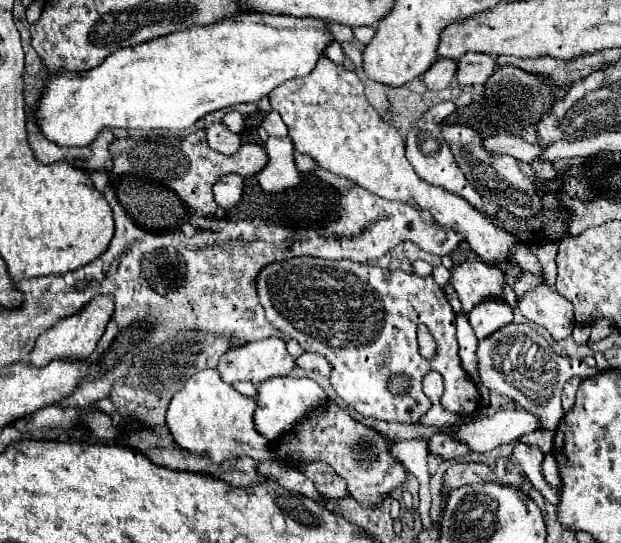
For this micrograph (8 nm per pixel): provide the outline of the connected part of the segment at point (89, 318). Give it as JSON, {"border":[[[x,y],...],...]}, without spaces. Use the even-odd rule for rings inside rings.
{"border":[[[98,294],[82,310],[74,312],[72,316],[60,318],[58,324],[54,324],[52,328],[48,328],[38,336],[36,346],[32,350],[32,360],[30,360],[32,366],[44,366],[48,364],[48,360],[56,360],[56,358],[80,358],[80,360],[90,358],[92,352],[96,350],[98,340],[106,330],[106,324],[112,318],[112,312],[114,312],[114,298],[110,294],[108,296]]]}

